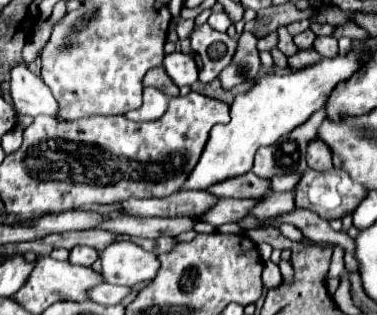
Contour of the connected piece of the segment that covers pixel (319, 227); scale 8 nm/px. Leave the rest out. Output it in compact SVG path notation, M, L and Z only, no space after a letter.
M296 208L292 212L286 212L286 214L280 214L274 218L276 224L292 224L296 226L302 236L310 242L316 242L316 244L338 244L344 248L346 256L346 270L348 272L356 272L356 258L352 256L352 238L346 234L346 232L334 232L330 228L330 224L316 216L312 210L304 210L304 208Z

